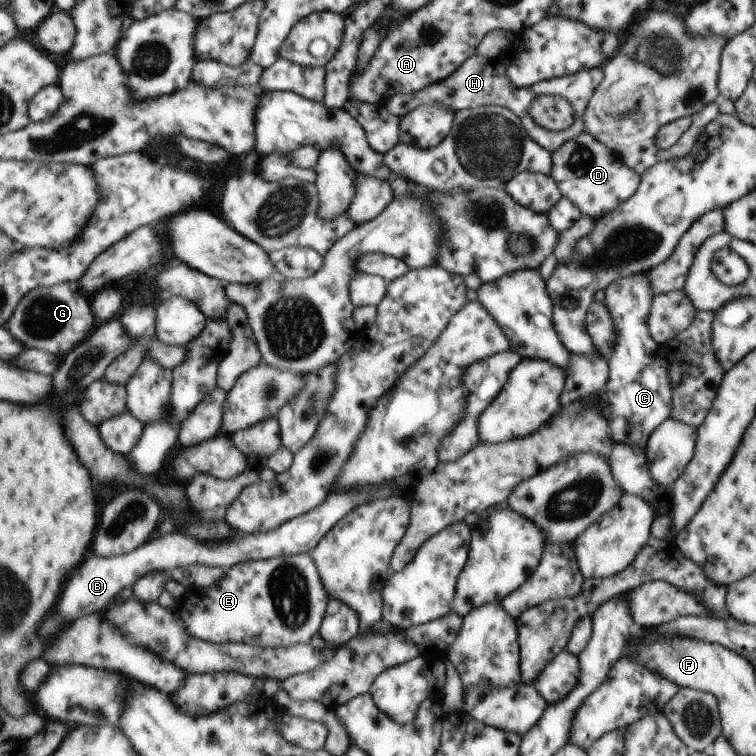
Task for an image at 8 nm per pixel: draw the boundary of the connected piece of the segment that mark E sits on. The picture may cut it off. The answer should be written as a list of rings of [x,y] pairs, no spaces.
[[[300,553],[296,556],[236,564],[228,572],[225,571],[216,584],[208,588],[187,588],[182,600],[177,602],[177,610],[185,622],[186,632],[204,642],[244,643],[262,648],[280,648],[310,643],[314,634],[321,630],[328,601],[328,590],[313,557],[309,553]]]

